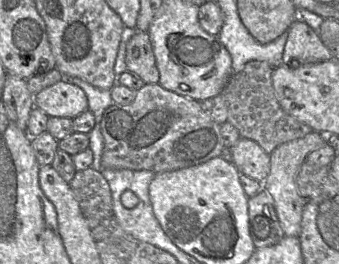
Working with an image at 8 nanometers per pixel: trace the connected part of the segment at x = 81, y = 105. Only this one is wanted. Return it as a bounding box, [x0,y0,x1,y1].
[34,80,88,119]

